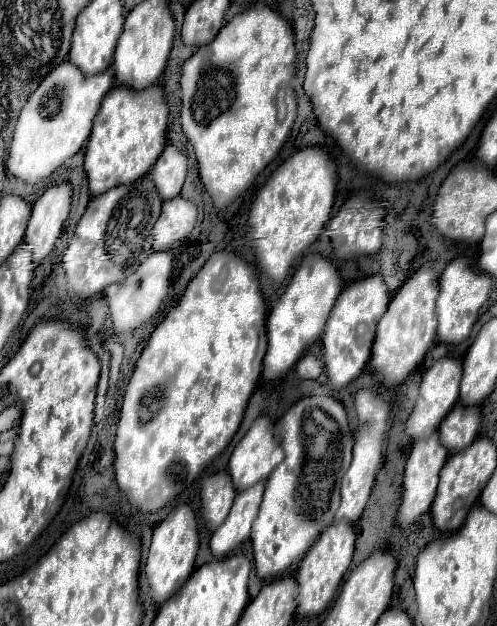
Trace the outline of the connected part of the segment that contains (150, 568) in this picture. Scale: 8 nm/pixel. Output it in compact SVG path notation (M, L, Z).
M179 503L171 509L171 513L155 527L153 541L149 547L145 575L149 583L149 595L155 603L165 603L171 595L175 595L183 583L189 579L195 567L195 555L199 549L199 531L197 531L197 513L191 505Z

